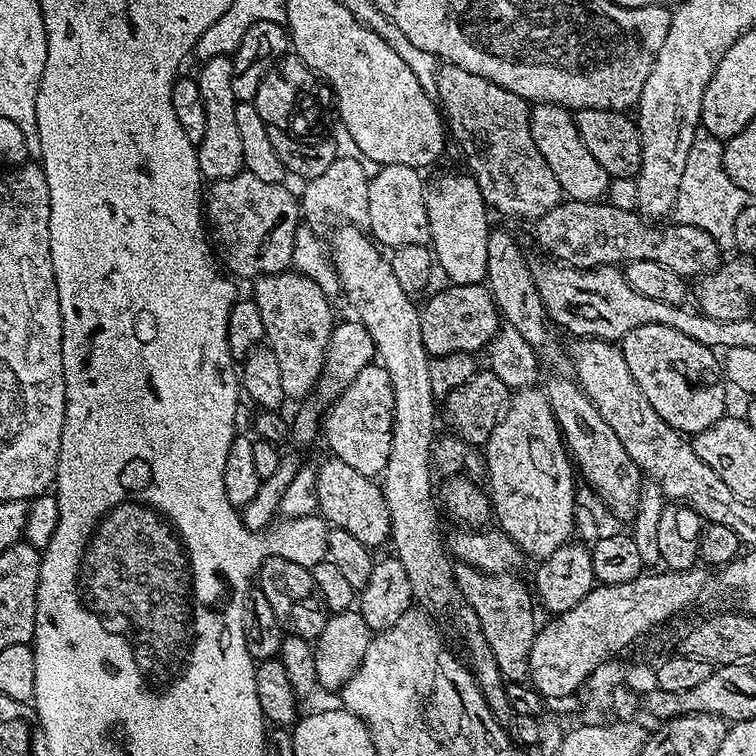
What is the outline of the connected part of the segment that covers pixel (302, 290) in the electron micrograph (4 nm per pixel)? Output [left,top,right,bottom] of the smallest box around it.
[250,270,334,397]

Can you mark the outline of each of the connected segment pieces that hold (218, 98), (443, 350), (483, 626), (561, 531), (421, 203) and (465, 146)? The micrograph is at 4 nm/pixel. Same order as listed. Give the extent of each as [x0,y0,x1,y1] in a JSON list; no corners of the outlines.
[[195,56,244,182],[420,284,502,357],[454,563,538,681],[482,386,576,562],[366,164,431,250],[434,62,562,218]]

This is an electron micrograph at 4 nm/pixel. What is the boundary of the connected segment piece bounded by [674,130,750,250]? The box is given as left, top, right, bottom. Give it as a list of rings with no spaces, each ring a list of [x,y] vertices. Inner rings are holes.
[[[697,131],[694,146],[690,146],[690,158],[686,158],[686,174],[682,178],[680,196],[676,200],[674,216],[681,224],[698,226],[706,230],[718,242],[721,250],[731,249],[735,245],[734,222],[738,214],[750,203],[746,190],[742,190],[730,178],[724,165],[724,144],[717,136],[709,132]]]

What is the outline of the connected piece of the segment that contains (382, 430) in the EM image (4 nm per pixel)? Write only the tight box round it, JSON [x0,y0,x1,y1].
[322,362,394,478]

